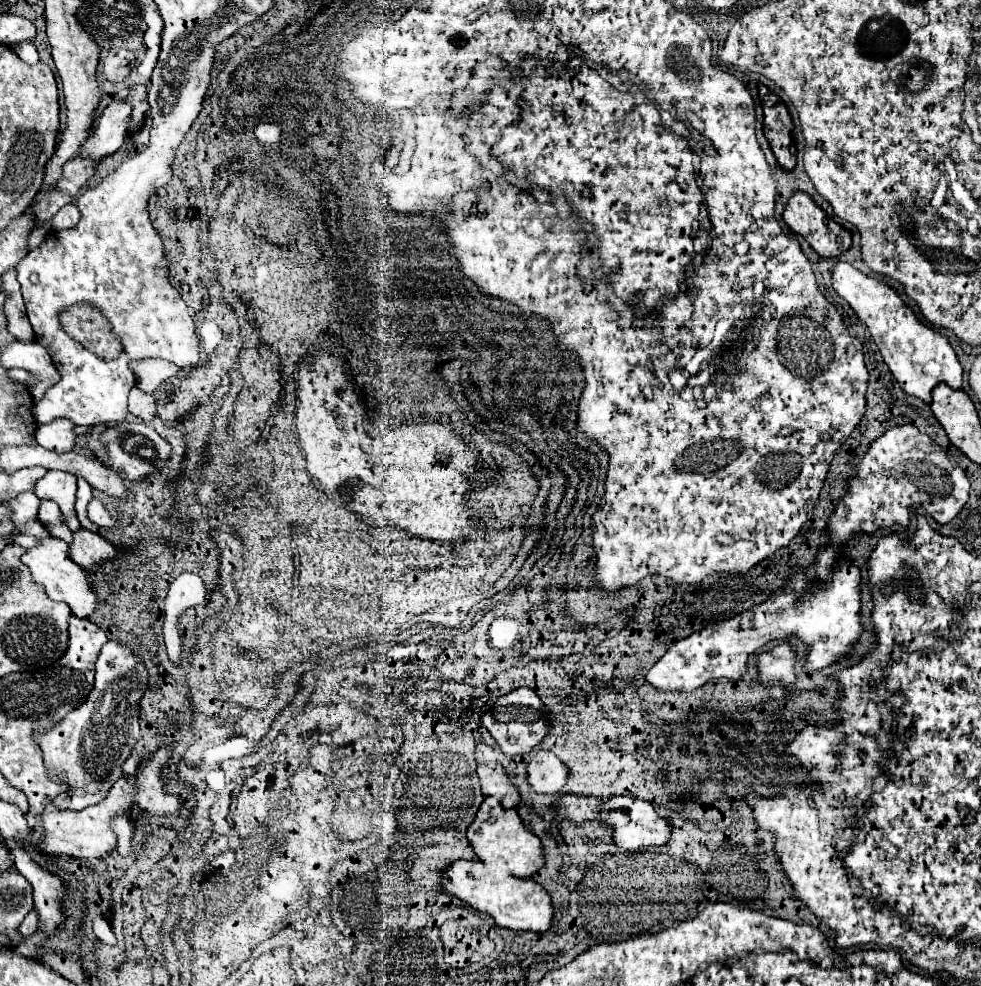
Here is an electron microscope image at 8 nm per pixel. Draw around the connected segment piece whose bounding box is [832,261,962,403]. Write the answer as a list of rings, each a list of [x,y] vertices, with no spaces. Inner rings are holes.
[[[838,261],[834,265],[832,285],[836,293],[850,303],[858,319],[870,329],[872,339],[876,341],[884,357],[884,363],[890,367],[894,379],[906,393],[930,403],[930,393],[938,383],[946,383],[952,389],[962,387],[962,365],[958,363],[948,339],[942,337],[942,333],[922,325],[914,311],[900,299],[896,289],[874,277],[864,275],[862,271],[844,261]]]

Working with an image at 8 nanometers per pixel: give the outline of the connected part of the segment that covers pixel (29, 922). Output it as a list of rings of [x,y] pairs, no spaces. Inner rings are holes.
[[[30,913],[30,915],[22,921],[22,925],[20,925],[20,935],[30,937],[30,935],[36,933],[36,929],[38,929],[38,915],[36,915],[36,913]]]

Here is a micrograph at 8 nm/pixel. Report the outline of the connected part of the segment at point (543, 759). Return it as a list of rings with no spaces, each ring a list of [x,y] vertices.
[[[536,751],[526,771],[528,771],[528,783],[534,787],[536,793],[556,795],[560,793],[568,777],[566,765],[550,751]]]

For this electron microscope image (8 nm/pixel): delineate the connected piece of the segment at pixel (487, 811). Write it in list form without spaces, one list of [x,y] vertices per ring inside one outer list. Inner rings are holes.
[[[484,797],[474,821],[466,831],[466,837],[472,843],[474,853],[482,863],[504,865],[516,877],[532,877],[544,865],[540,839],[522,825],[516,809],[504,809],[496,797]]]

